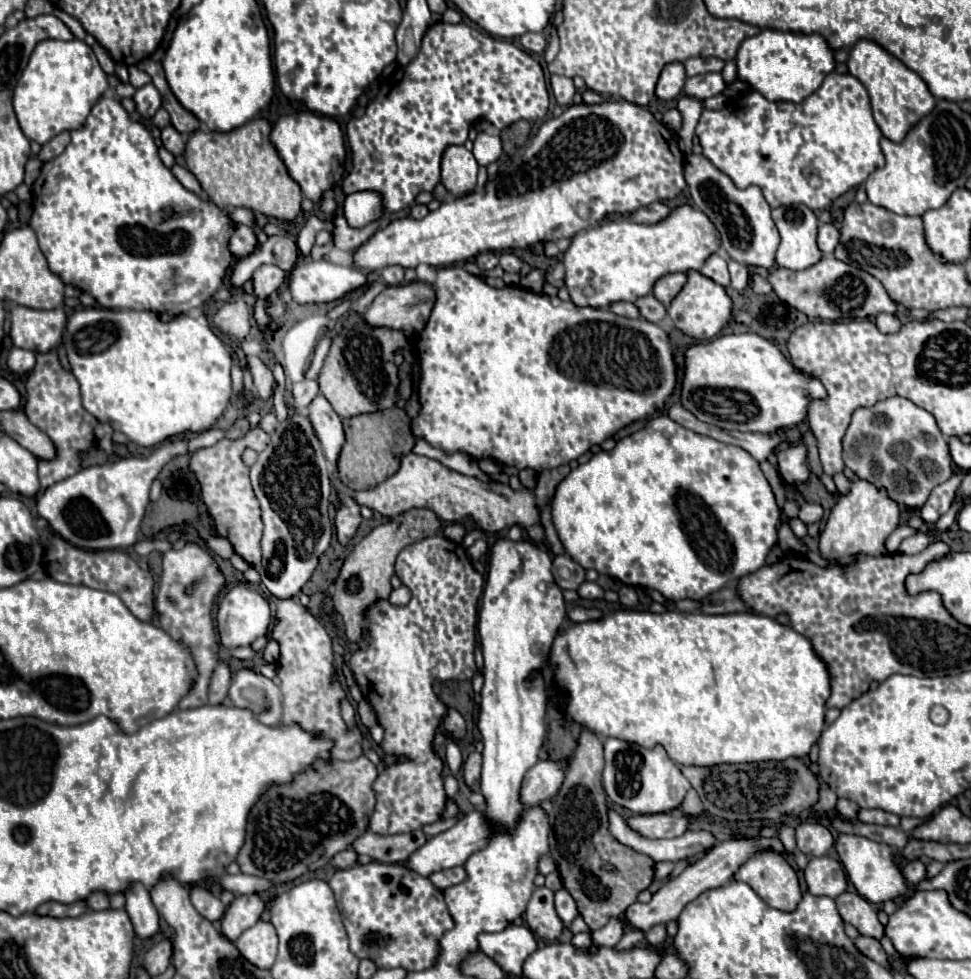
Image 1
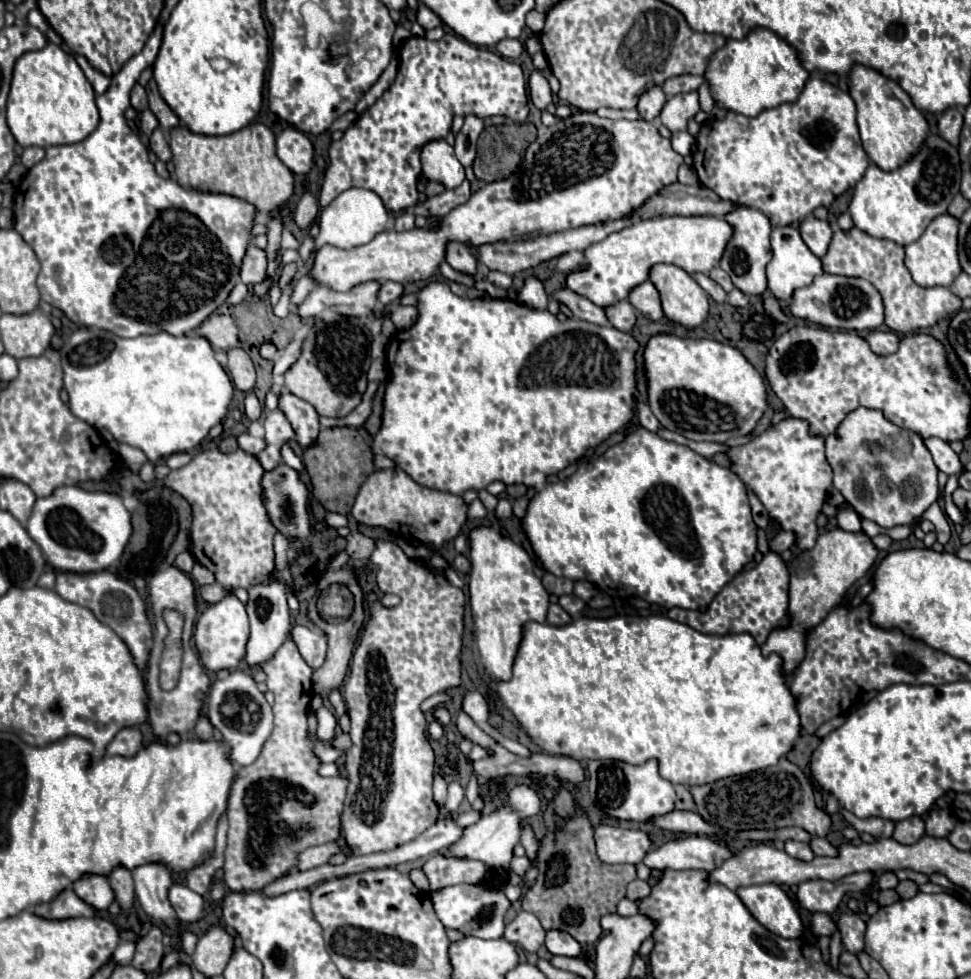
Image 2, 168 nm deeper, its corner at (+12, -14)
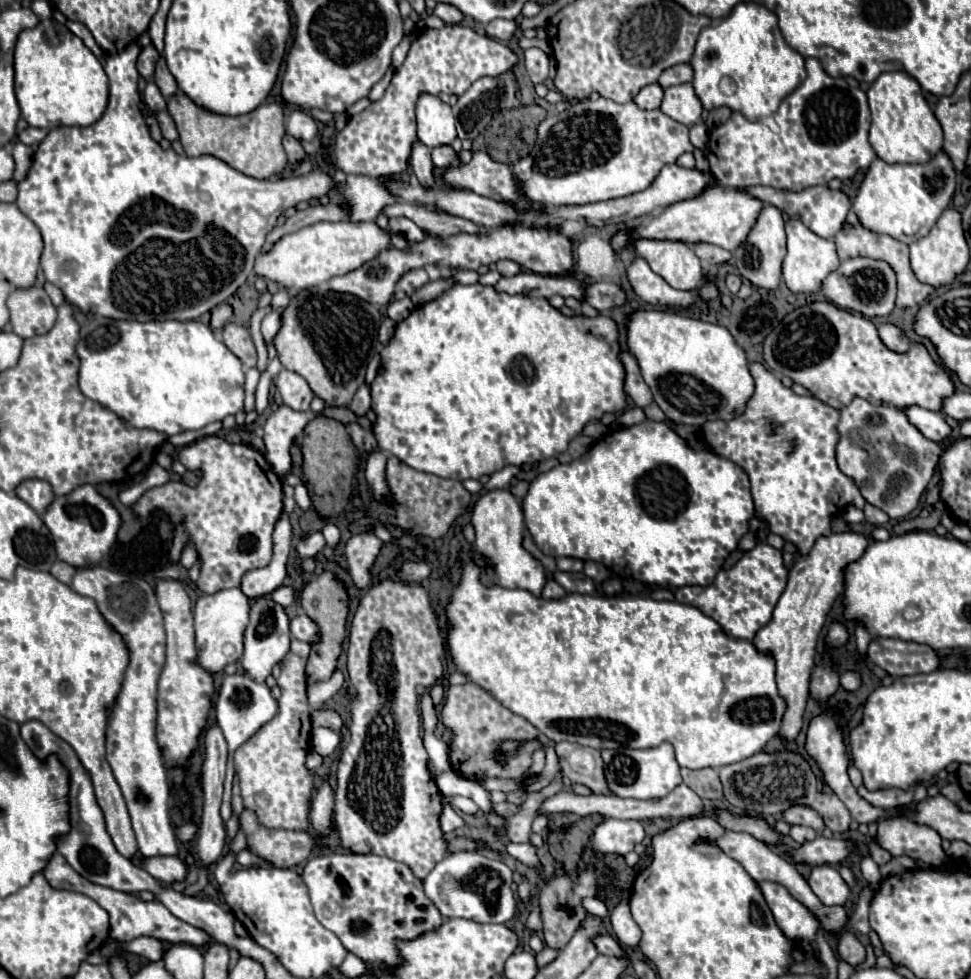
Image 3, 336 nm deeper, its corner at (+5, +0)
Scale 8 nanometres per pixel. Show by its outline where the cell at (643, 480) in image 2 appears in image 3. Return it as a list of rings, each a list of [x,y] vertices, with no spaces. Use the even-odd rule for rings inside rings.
[[[645,420],[641,424],[617,430],[613,434],[601,438],[581,458],[577,458],[569,464],[557,464],[549,472],[539,474],[531,482],[529,492],[523,498],[523,516],[525,516],[525,526],[529,528],[533,542],[547,556],[553,556],[553,558],[555,556],[571,556],[571,558],[579,558],[579,560],[595,560],[595,562],[605,564],[615,574],[621,574],[621,576],[631,574],[637,580],[647,582],[647,584],[675,586],[675,588],[691,586],[691,584],[707,586],[717,576],[717,570],[721,570],[723,560],[737,548],[739,538],[749,530],[747,522],[753,516],[753,498],[751,498],[751,492],[749,492],[749,478],[747,478],[747,474],[743,472],[741,466],[737,466],[737,464],[733,464],[733,462],[729,462],[729,460],[725,460],[725,458],[721,458],[713,452],[697,454],[687,446],[687,442],[681,436],[677,436],[663,422]]]

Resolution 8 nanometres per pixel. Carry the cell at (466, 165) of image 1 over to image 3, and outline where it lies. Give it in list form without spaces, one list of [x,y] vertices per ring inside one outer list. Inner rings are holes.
[[[423,92],[417,98],[417,138],[429,148],[451,144],[457,136],[451,106],[445,104],[439,96]]]

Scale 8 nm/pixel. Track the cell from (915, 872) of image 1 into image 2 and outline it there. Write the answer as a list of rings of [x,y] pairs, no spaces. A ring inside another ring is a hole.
[[[884,872],[884,874],[880,874],[876,882],[878,882],[878,886],[880,886],[882,890],[890,890],[890,888],[896,888],[896,886],[898,886],[898,878],[896,878],[894,872]]]

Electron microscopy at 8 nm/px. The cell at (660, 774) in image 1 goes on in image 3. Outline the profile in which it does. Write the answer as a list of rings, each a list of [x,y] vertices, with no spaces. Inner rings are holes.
[[[663,742],[655,748],[647,750],[633,750],[633,748],[619,748],[619,750],[601,750],[605,762],[605,778],[609,788],[615,796],[621,798],[637,798],[637,800],[651,800],[667,796],[677,784],[681,784],[679,764],[673,754],[673,746]]]

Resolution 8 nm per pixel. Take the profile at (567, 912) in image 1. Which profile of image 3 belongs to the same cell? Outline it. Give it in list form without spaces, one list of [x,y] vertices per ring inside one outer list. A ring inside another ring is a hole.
[[[601,936],[601,938],[595,938],[595,946],[601,954],[605,956],[615,956],[615,958],[627,958],[627,952],[621,948],[621,944],[611,938],[611,936]]]

